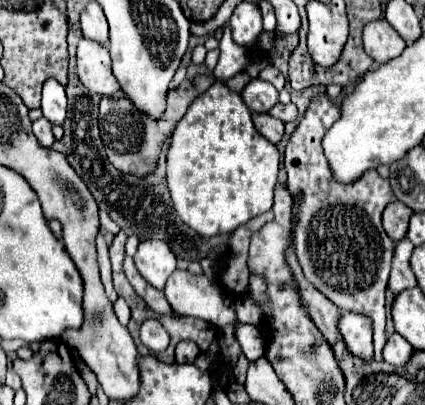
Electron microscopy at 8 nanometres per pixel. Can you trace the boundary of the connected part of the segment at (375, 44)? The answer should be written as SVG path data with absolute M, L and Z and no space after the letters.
M377 18L365 24L363 28L365 52L373 56L375 64L383 64L405 50L405 40L395 32L385 18Z

